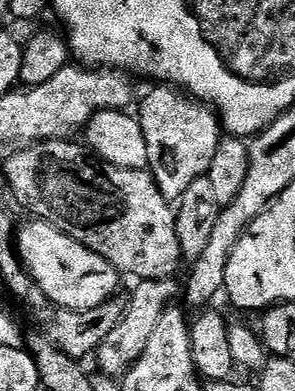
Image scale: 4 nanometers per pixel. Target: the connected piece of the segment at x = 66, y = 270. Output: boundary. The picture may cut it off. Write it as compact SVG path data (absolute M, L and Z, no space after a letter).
M30 219L16 233L17 251L32 279L40 287L47 302L58 304L66 311L95 309L115 296L120 274L108 259L81 245L49 221Z

